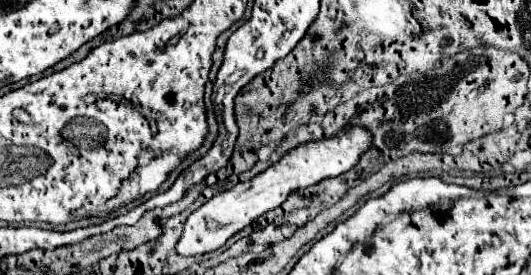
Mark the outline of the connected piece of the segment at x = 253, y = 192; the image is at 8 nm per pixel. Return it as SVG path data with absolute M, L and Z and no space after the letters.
M349 128L345 132L339 132L337 138L297 146L295 150L287 152L277 164L269 166L259 176L247 182L241 182L225 192L215 194L201 208L191 212L185 222L183 236L177 244L177 252L183 256L201 256L205 252L213 252L221 248L225 240L229 240L233 234L237 234L245 226L253 224L253 220L257 220L261 214L281 206L289 192L297 188L313 186L327 176L339 176L351 170L355 162L359 160L359 154L363 154L363 150L367 150L369 144L371 144L371 134L367 134L367 130Z

